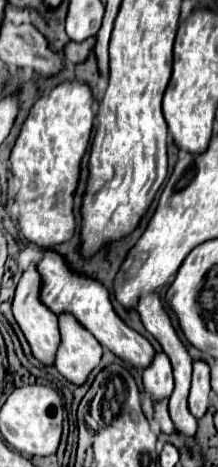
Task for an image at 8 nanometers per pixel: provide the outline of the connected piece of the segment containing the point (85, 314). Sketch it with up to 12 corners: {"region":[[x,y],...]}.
{"region":[[44,250],[40,302],[72,314],[134,368],[148,368],[152,344],[114,312],[110,292]]}

